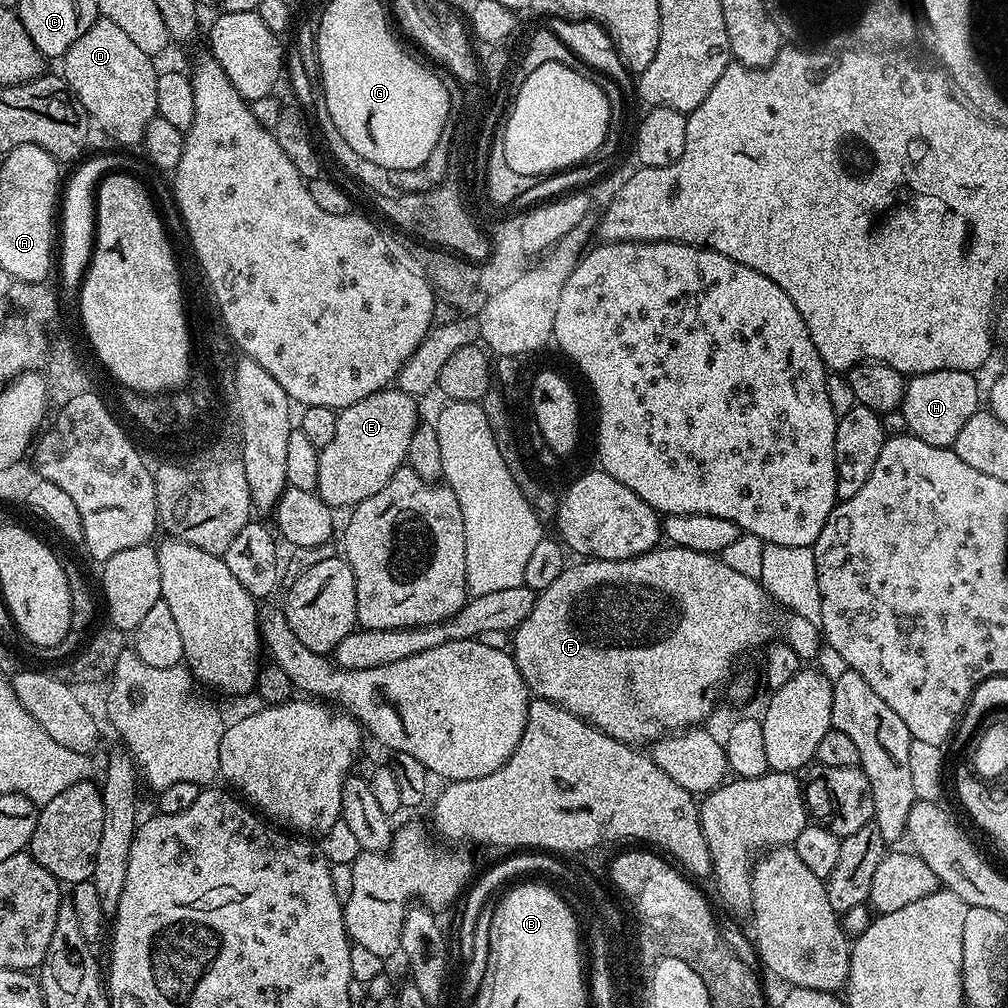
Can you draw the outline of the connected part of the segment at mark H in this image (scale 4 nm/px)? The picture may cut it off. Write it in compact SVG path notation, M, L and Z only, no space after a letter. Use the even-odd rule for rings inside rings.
M934 370L911 377L904 386L902 405L909 433L930 446L951 448L966 421L981 411L982 388L980 392L976 379L962 370Z

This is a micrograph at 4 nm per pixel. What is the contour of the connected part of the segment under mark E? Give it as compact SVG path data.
M389 386L354 402L354 406L339 409L338 426L334 429L334 438L318 452L318 478L315 491L333 510L351 510L366 498L378 494L386 482L398 469L405 467L410 450L410 438L414 434L418 417L416 417L417 397L407 396L395 386Z

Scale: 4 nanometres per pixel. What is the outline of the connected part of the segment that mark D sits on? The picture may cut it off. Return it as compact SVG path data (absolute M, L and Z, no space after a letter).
M97 18L94 26L90 26L90 30L86 30L86 34L82 34L82 38L78 38L70 50L66 50L62 64L62 75L68 83L68 89L76 95L78 102L82 102L89 117L104 127L105 134L120 144L139 145L143 141L146 126L157 116L158 68L152 65L155 64L153 57L147 56L115 22Z

